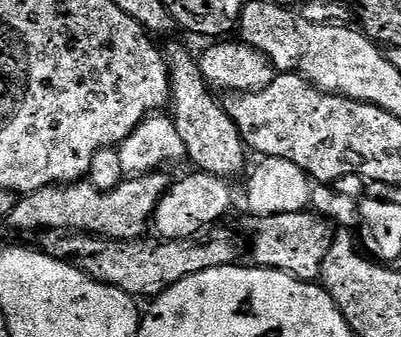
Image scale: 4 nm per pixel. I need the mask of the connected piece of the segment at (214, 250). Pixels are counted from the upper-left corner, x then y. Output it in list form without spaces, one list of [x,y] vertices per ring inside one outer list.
[[[224,224],[210,226],[203,234],[179,238],[173,242],[119,242],[113,238],[97,238],[95,234],[77,234],[70,230],[50,230],[43,238],[42,249],[50,257],[71,262],[94,280],[110,284],[137,300],[154,300],[159,294],[164,294],[171,286],[178,284],[178,280],[186,280],[186,276],[194,276],[210,268],[233,265],[240,254],[235,236]]]

